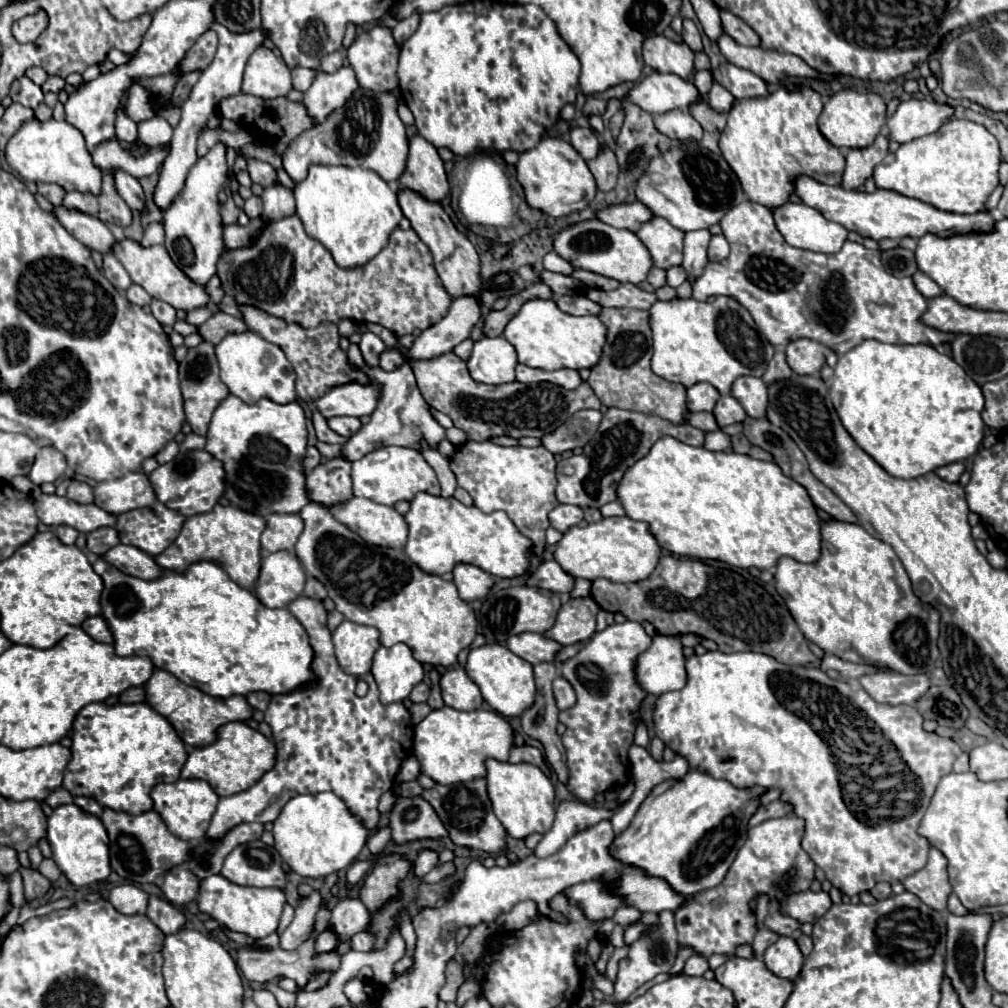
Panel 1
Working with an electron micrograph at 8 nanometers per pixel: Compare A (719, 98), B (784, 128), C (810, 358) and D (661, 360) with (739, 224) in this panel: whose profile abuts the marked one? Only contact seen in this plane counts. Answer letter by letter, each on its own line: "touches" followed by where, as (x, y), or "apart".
A: apart
B: touches (759, 203)
C: touches (805, 338)
D: touches (751, 316)

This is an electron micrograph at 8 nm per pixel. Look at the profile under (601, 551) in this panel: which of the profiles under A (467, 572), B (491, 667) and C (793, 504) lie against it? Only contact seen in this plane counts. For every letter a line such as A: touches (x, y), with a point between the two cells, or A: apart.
A: apart
B: apart
C: touches (648, 529)

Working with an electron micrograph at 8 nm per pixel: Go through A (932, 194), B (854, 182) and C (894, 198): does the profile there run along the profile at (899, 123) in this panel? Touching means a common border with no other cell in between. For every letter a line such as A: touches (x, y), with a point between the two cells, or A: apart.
A: touches (927, 134)
B: touches (887, 135)
C: apart

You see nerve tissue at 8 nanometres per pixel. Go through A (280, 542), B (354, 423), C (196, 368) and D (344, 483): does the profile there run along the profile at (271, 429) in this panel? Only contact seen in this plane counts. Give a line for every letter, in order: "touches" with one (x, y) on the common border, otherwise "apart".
A: touches (281, 513)
B: apart
C: touches (213, 413)
D: touches (306, 487)

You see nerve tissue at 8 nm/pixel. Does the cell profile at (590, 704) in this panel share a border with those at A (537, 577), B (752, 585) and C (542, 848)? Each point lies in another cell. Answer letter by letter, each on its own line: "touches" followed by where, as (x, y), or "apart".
A: apart
B: touches (634, 620)
C: touches (584, 802)

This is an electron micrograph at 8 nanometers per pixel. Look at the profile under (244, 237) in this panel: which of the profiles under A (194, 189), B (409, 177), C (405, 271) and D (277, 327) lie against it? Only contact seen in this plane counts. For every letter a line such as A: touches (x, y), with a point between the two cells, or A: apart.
A: touches (222, 236)
B: apart
C: touches (248, 244)
D: apart

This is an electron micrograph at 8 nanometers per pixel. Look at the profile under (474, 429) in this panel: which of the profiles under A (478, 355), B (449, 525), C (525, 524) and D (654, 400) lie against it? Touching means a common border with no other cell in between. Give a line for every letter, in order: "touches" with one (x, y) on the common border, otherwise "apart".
A: touches (484, 382)
B: apart
C: touches (478, 440)
D: touches (594, 393)

